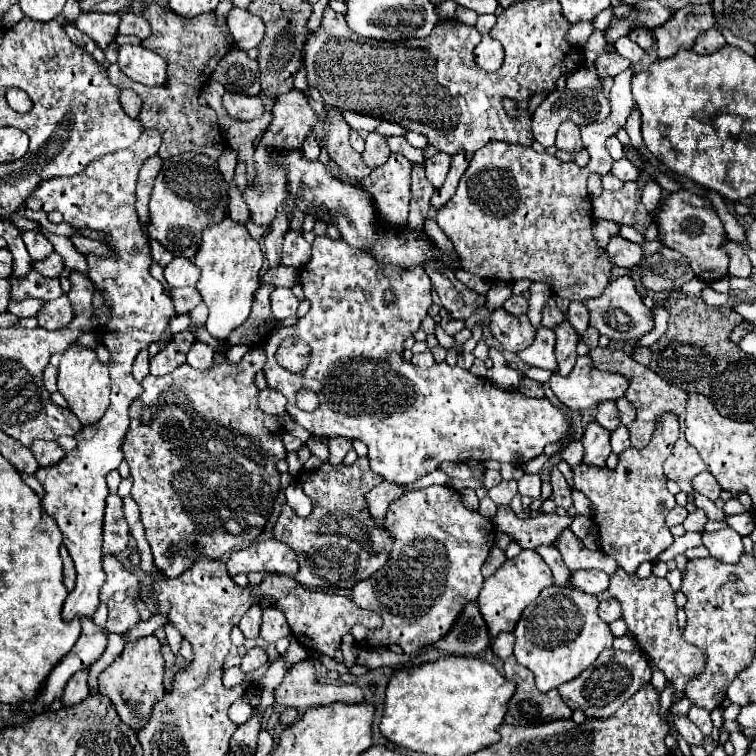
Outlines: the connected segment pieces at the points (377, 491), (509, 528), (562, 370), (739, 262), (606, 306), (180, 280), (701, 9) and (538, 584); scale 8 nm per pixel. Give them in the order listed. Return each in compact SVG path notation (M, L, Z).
M383 480L379 486L375 486L367 494L367 502L369 502L369 510L373 512L373 518L377 518L383 524L385 512L387 512L387 506L391 504L391 500L399 498L405 492L407 492L405 486L395 484L395 482L387 482L387 480Z
M499 506L497 516L493 520L497 532L507 534L521 548L537 548L541 544L555 542L557 534L573 522L573 516L559 514L541 514L519 518L509 506Z
M567 320L561 326L555 328L555 334L557 334L557 344L555 344L557 370L555 372L559 376L567 376L573 370L573 366L575 366L575 358L577 358L575 346L577 346L579 334L569 326Z
M731 240L725 242L725 248L729 248L729 254L731 254L727 276L729 278L749 278L753 272L753 266L751 266L747 254L743 252L743 248Z
M619 276L617 280L609 282L601 296L589 298L583 304L589 310L589 326L597 328L599 334L603 334L603 336L607 336L611 340L633 344L643 334L651 332L651 328L653 328L653 314L643 304L643 300L641 300L641 296L639 296L639 292L635 288L635 282L629 276Z
M173 258L165 268L165 280L173 288L181 286L195 286L199 280L199 270L191 260L185 258Z
M711 2L705 4L689 4L677 10L669 22L655 28L657 40L657 56L669 58L677 50L693 48L693 40L715 26Z
M521 550L515 558L505 560L503 566L483 582L483 588L477 598L477 606L489 626L491 638L495 638L499 632L513 632L517 620L521 618L521 612L547 586L553 586L553 574L535 550Z

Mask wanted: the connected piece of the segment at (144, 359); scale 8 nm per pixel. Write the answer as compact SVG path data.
M143 348L137 358L135 358L135 364L133 364L133 376L137 378L137 382L141 382L141 378L149 372L149 354L147 354L147 348Z

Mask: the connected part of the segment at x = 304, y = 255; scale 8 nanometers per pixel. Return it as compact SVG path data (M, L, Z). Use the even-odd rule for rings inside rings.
M289 230L285 234L283 242L283 260L281 264L293 266L293 268L303 268L311 258L311 244L303 238L301 232Z

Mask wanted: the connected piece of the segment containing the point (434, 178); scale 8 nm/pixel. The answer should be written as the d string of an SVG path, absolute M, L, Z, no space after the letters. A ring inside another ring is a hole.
M437 152L435 156L427 158L427 160L425 160L425 174L427 174L427 180L429 180L435 188L443 186L445 176L447 176L447 172L449 172L449 166L451 166L451 156L449 156L449 154Z

